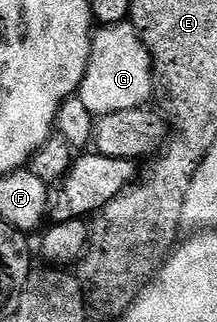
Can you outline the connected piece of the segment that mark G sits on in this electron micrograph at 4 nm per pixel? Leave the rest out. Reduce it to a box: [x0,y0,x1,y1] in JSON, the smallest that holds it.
[77,24,156,119]

